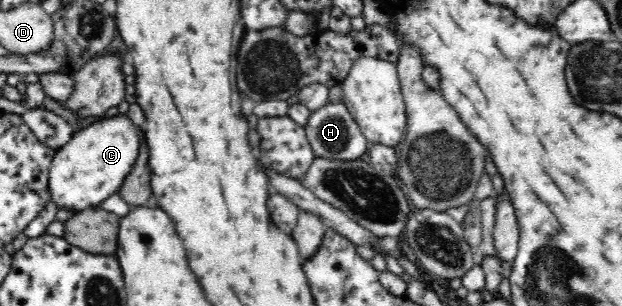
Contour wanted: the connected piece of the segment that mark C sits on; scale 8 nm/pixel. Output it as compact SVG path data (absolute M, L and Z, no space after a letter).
M124 114L98 118L84 128L78 128L72 137L56 149L49 170L51 201L59 209L74 212L98 207L104 199L116 193L134 169L141 148L140 128Z

